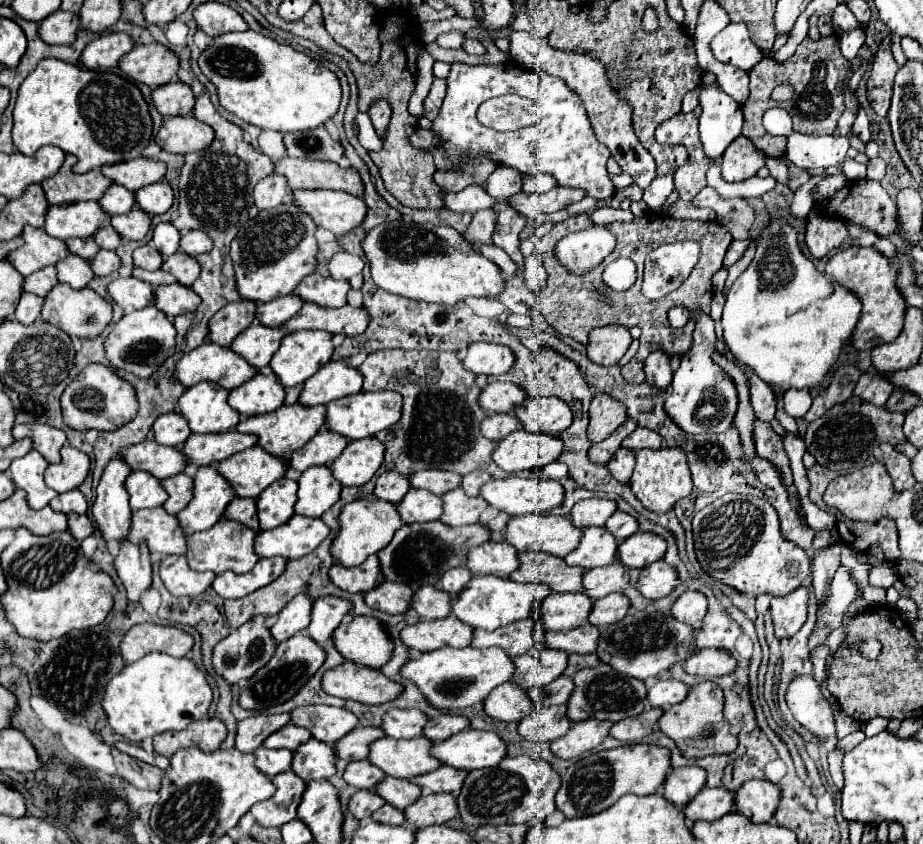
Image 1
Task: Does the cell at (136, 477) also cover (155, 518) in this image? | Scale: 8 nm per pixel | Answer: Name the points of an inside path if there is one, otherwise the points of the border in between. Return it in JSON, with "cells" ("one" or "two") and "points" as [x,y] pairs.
{"cells":"two","points":[[132,512],[136,512],[137,510],[142,509],[158,508],[159,506],[163,507]]}

